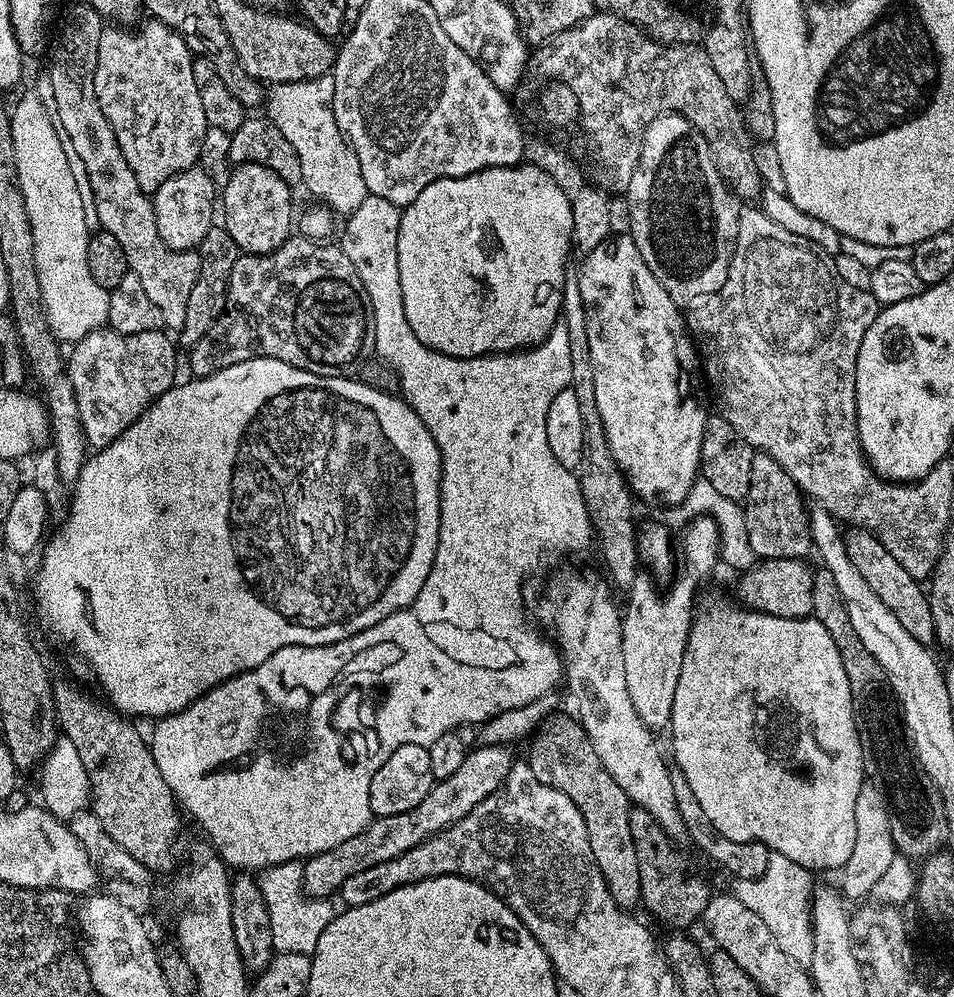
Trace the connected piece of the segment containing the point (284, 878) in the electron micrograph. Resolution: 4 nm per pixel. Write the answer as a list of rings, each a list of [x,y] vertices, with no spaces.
[[[291,860],[281,864],[272,864],[259,873],[258,883],[262,890],[262,898],[266,902],[266,910],[270,914],[270,930],[272,931],[272,946],[276,952],[286,954],[302,954],[311,956],[318,946],[318,938],[322,938],[322,930],[326,930],[329,913],[321,905],[321,897],[309,896],[304,890],[304,865],[300,860]]]

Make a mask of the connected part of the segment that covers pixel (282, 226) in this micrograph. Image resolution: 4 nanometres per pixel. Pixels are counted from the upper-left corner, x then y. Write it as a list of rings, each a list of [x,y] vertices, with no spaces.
[[[237,164],[231,169],[228,181],[222,184],[222,216],[224,212],[223,227],[227,228],[230,238],[239,246],[241,253],[249,256],[261,256],[278,250],[287,242],[294,232],[294,212],[292,216],[293,189],[274,170],[261,164]]]

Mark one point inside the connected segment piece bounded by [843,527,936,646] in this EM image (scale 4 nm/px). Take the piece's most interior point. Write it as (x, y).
(900, 591)

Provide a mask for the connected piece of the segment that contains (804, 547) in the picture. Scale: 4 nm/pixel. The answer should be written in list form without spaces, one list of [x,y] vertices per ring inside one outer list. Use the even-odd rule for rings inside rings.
[[[756,452],[750,466],[750,494],[746,494],[742,507],[746,518],[746,535],[750,538],[750,550],[754,550],[757,558],[760,560],[777,560],[778,558],[804,560],[807,552],[813,551],[809,509],[806,505],[804,506],[804,503],[806,503],[806,497],[794,482],[794,478],[774,458],[770,458],[765,452]]]

